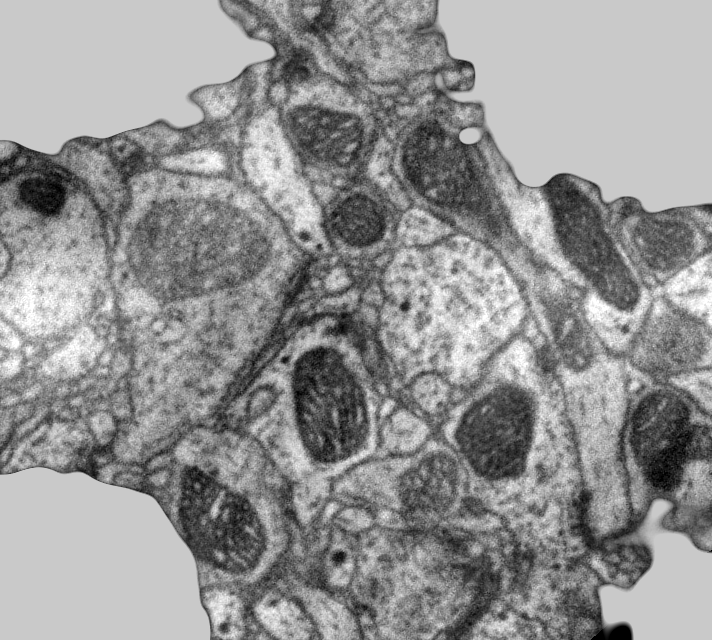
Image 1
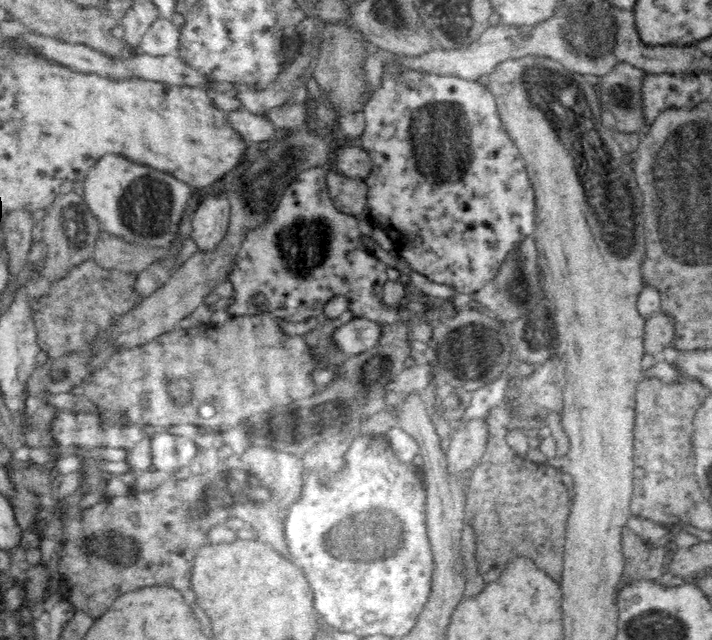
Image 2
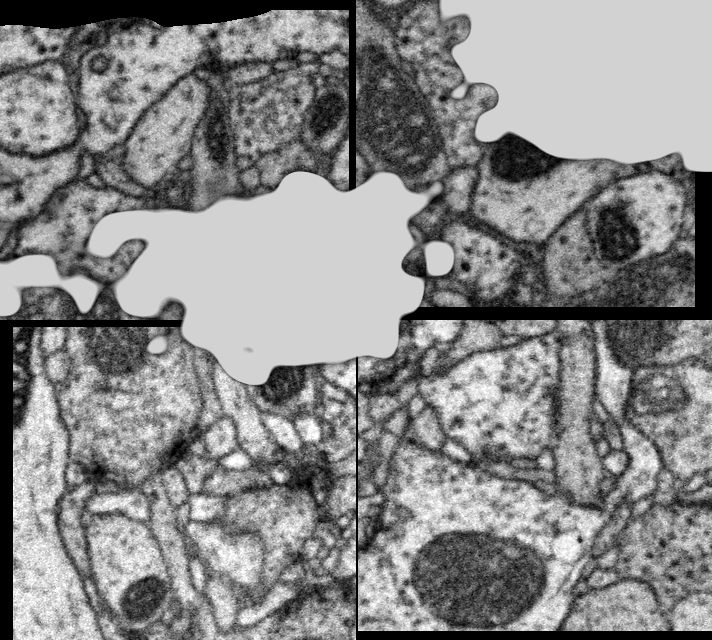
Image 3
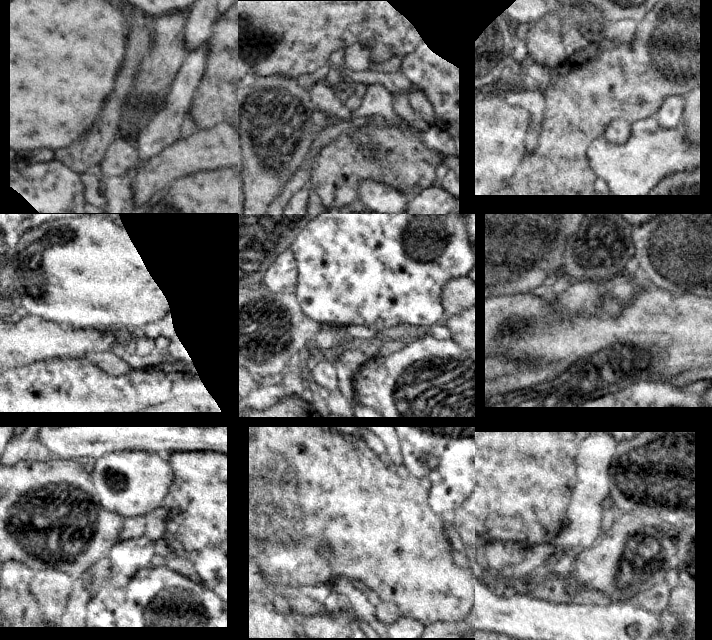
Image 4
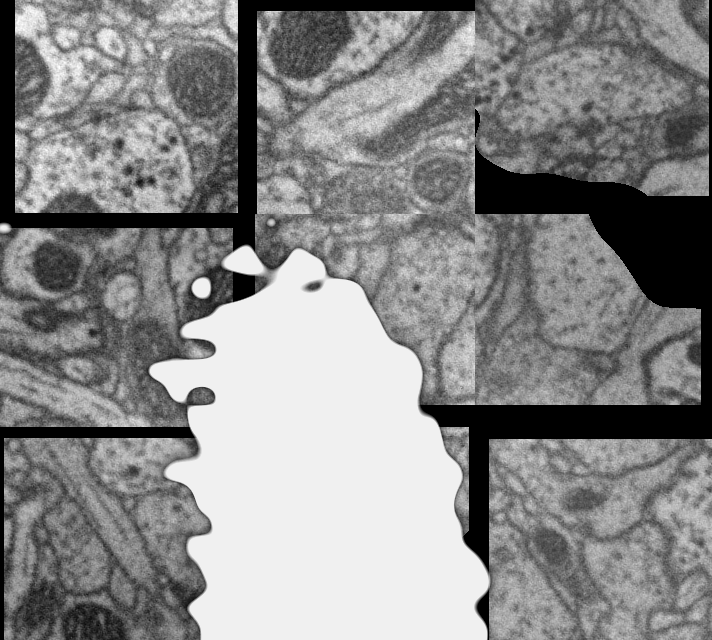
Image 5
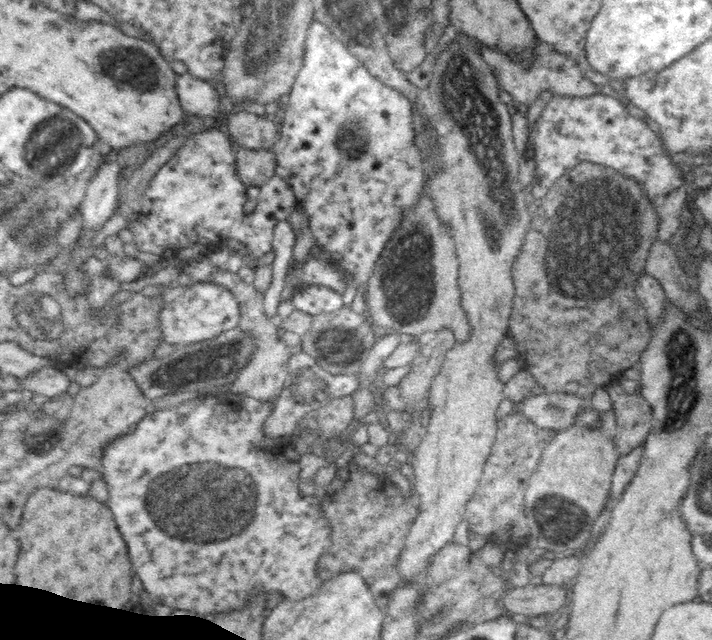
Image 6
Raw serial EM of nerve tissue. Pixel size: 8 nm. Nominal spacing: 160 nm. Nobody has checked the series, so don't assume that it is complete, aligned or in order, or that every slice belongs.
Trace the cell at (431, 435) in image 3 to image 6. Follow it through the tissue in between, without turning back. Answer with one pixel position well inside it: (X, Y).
(263, 380)

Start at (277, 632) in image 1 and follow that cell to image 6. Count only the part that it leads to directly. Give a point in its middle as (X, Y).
(37, 139)

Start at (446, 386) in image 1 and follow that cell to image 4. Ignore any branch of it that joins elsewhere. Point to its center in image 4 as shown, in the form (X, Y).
(459, 294)

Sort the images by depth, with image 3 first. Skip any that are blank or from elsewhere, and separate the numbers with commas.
3, 6, 2, 5, 4, 1

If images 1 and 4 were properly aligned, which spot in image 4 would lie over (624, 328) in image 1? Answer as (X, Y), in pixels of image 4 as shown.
(668, 291)

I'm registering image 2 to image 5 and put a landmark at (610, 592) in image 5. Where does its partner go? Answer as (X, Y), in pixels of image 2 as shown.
(337, 431)

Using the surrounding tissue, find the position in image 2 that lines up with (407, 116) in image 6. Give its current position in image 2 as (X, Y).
(487, 117)

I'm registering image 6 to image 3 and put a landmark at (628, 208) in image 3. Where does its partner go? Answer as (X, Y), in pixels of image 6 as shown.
(37, 134)

